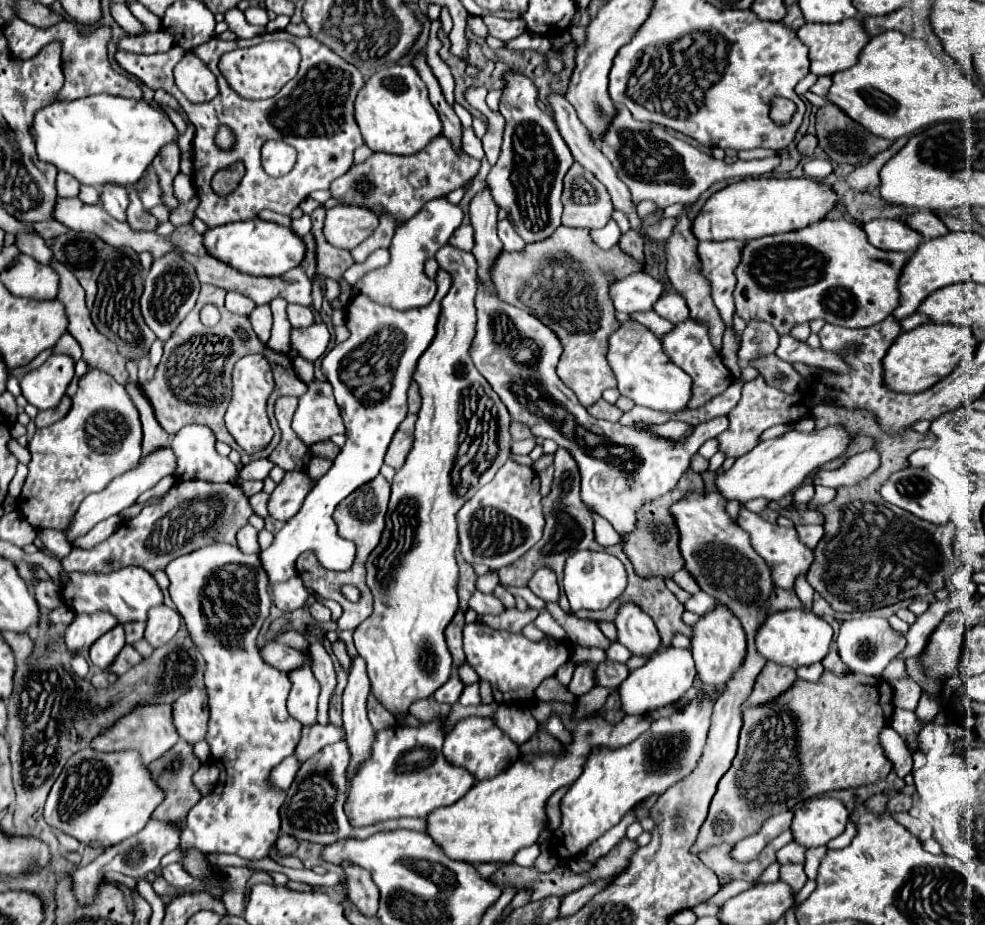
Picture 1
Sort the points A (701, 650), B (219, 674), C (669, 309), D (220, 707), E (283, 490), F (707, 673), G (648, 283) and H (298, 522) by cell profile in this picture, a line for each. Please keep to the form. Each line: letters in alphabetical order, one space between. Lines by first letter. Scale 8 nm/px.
A F
B D
C
E
G
H

